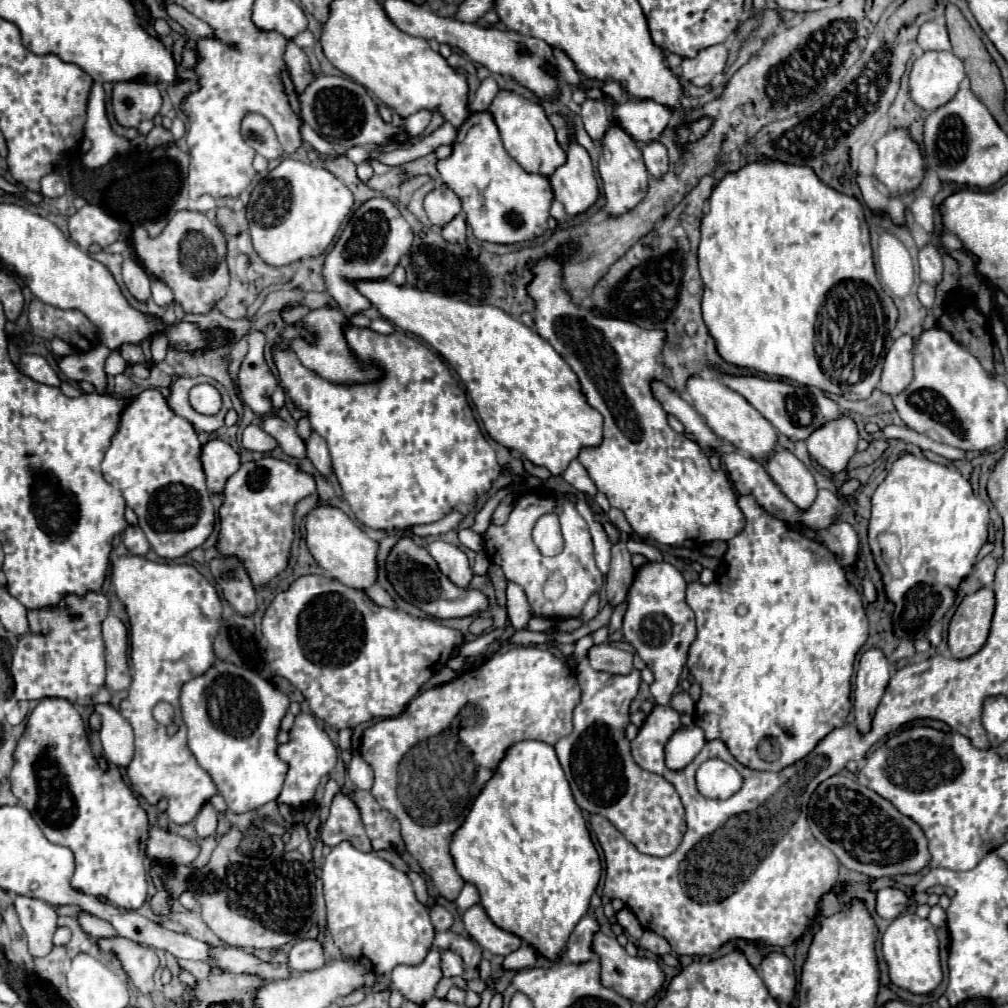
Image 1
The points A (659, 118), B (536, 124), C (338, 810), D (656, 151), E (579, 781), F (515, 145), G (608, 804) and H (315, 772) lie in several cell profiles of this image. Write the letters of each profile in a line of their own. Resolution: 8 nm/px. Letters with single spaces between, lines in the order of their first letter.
A
B F
C
D
E G
H

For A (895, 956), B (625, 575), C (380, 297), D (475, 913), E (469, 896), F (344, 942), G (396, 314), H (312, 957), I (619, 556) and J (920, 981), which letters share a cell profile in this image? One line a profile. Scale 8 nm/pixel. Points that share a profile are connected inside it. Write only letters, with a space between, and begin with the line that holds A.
A J
B I
C G
D
E
F
H

